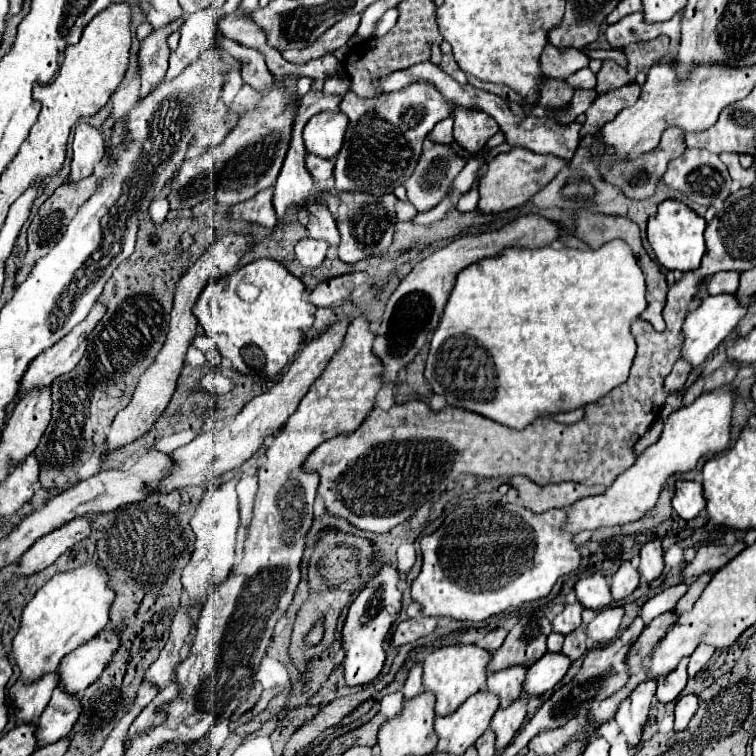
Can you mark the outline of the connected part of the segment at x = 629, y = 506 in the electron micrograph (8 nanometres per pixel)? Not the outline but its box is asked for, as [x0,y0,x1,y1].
[562,387,736,533]

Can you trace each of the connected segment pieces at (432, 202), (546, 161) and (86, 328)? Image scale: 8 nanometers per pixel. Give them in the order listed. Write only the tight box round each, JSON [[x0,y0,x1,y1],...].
[[404,143,468,213],[478,147,564,215],[22,303,106,395]]

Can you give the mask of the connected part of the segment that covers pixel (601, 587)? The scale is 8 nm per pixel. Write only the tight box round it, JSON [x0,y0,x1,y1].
[576,573,612,609]

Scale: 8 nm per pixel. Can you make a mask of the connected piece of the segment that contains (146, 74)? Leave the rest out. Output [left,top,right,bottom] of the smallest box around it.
[140,17,184,97]

